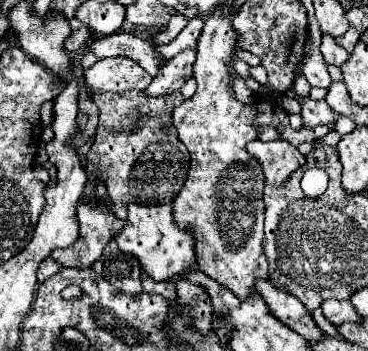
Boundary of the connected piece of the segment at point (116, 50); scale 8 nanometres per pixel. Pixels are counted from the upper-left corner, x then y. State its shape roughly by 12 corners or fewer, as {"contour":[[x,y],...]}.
{"contour":[[130,33],[96,37],[96,57],[130,57],[152,77],[166,63],[154,47]]}

